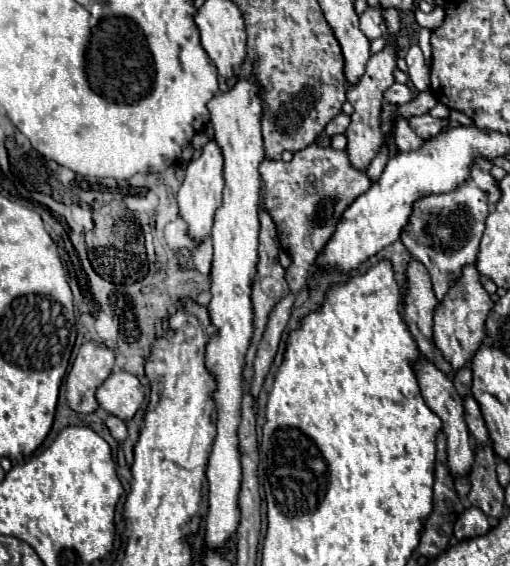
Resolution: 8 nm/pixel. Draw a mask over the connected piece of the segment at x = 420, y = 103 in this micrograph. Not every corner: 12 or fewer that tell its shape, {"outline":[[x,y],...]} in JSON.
{"outline":[[420,91],[416,99],[398,107],[402,115],[424,115],[436,99],[430,91]]}

